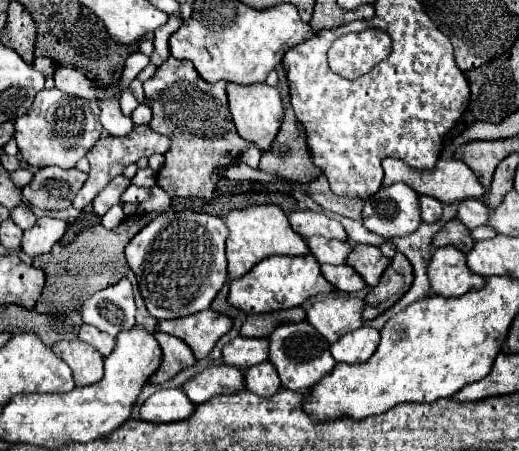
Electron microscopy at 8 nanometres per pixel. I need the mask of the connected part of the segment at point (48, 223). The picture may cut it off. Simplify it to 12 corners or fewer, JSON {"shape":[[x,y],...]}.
{"shape":[[39,217],[23,233],[21,249],[31,257],[49,253],[67,221]]}

